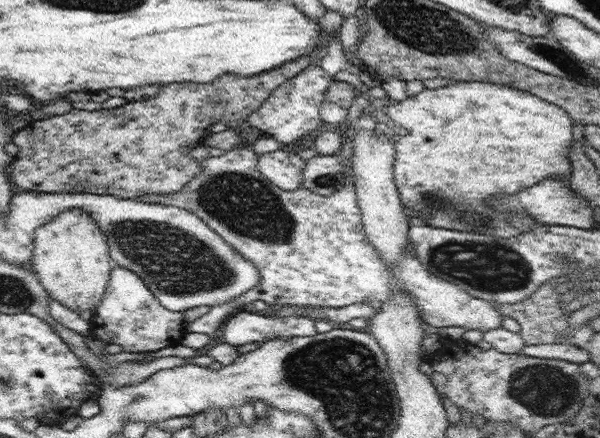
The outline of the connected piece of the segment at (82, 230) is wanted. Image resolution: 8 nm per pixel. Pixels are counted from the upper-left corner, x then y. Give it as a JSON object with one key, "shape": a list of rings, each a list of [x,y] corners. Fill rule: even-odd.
{"shape":[[[67,209],[67,211],[59,213],[50,223],[37,229],[33,245],[31,268],[37,274],[40,284],[44,287],[44,291],[49,295],[51,301],[55,300],[65,308],[76,312],[93,311],[99,306],[109,283],[115,261],[111,259],[106,238],[89,213],[85,213],[81,209]]]}

